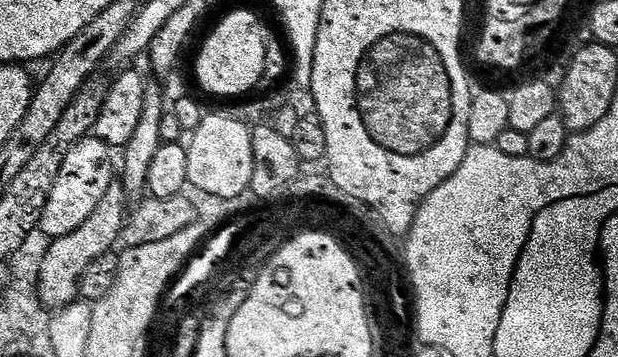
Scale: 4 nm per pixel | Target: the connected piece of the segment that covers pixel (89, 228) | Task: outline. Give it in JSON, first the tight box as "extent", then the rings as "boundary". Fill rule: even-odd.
{"extent":[36,180,128,312],"boundary":[[[115,180],[104,192],[104,200],[96,204],[92,216],[76,228],[76,232],[68,232],[68,236],[60,236],[49,243],[46,255],[42,258],[42,263],[38,266],[38,286],[36,293],[42,305],[51,311],[57,312],[65,309],[73,303],[80,294],[80,283],[84,272],[100,256],[111,253],[119,245],[122,237],[122,223],[126,221],[128,214],[128,195],[123,189],[121,181]]]}

